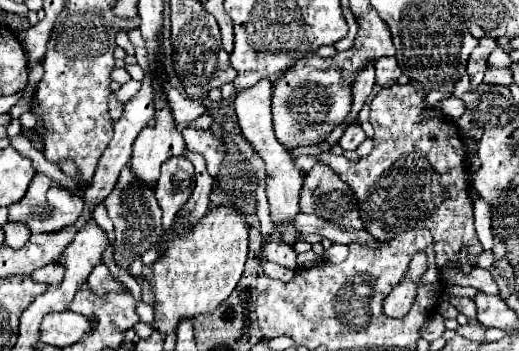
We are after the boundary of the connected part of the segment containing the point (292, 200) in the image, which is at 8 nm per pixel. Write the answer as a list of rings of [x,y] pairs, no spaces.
[[[266,78],[266,80],[260,80],[258,84],[254,84],[252,88],[240,90],[234,100],[234,110],[236,110],[238,124],[242,128],[244,138],[250,142],[254,152],[266,164],[266,196],[268,196],[268,204],[270,204],[270,218],[272,218],[276,230],[282,234],[282,242],[288,246],[294,246],[298,242],[300,232],[296,228],[292,228],[292,220],[300,212],[298,202],[300,202],[300,190],[302,190],[306,172],[294,164],[294,160],[290,158],[286,148],[282,148],[282,144],[278,144],[278,140],[274,136],[272,116],[270,116],[270,84],[272,82]]]

